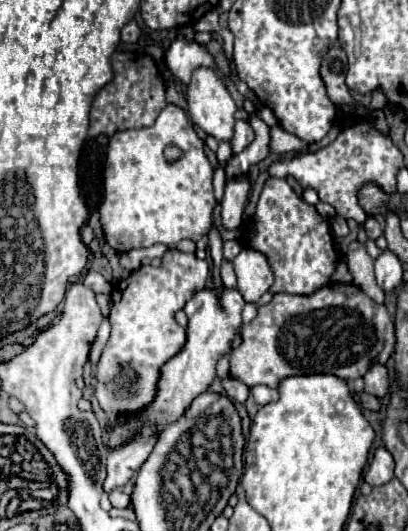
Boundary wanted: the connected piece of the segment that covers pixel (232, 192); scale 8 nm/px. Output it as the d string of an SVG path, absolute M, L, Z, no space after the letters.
M242 174L239 179L227 183L221 200L221 223L225 229L237 229L241 225L241 213L248 201L249 177Z

